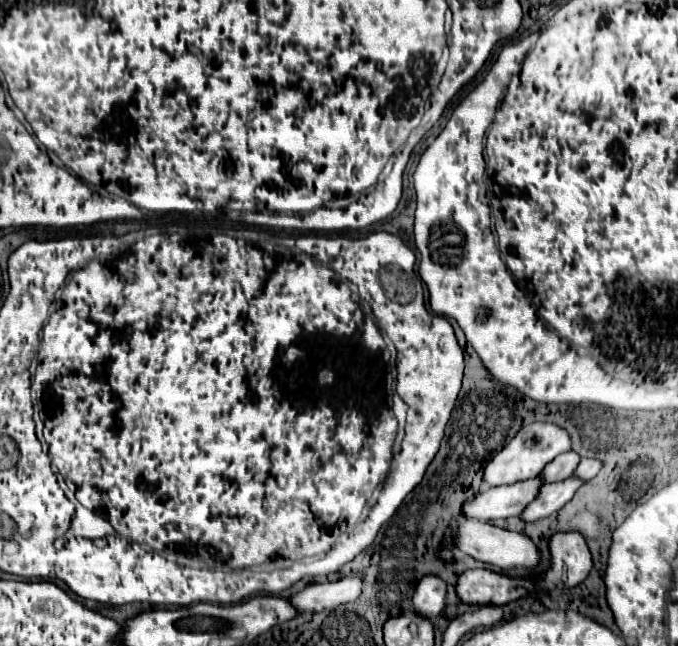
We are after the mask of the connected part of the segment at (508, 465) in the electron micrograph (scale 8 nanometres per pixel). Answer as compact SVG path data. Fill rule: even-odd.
M531 423L525 425L485 467L483 473L483 483L489 487L497 487L497 485L511 485L517 481L525 481L525 479L533 479L541 473L541 469L553 461L557 455L565 453L571 449L571 441L569 435L565 433L565 429L557 429L557 425L553 423Z

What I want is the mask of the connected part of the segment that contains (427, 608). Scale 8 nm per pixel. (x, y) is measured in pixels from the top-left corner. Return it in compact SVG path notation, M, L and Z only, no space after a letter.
M425 575L413 595L415 611L423 617L435 619L441 609L445 607L445 595L447 595L447 583L439 575Z

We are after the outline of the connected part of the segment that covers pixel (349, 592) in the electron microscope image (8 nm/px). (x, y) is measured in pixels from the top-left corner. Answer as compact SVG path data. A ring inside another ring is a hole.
M349 575L341 577L333 583L323 583L323 585L309 585L297 595L289 597L289 603L299 611L299 613L319 613L325 609L333 609L337 605L355 601L361 595L361 577L359 575Z

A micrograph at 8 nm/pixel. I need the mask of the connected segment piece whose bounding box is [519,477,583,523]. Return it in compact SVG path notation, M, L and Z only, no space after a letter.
M569 477L561 483L553 483L553 485L543 485L537 493L537 497L525 507L525 511L519 515L523 521L533 523L539 519L545 519L553 513L557 513L565 503L571 501L571 497L575 495L575 491L583 485L581 479L577 477Z

